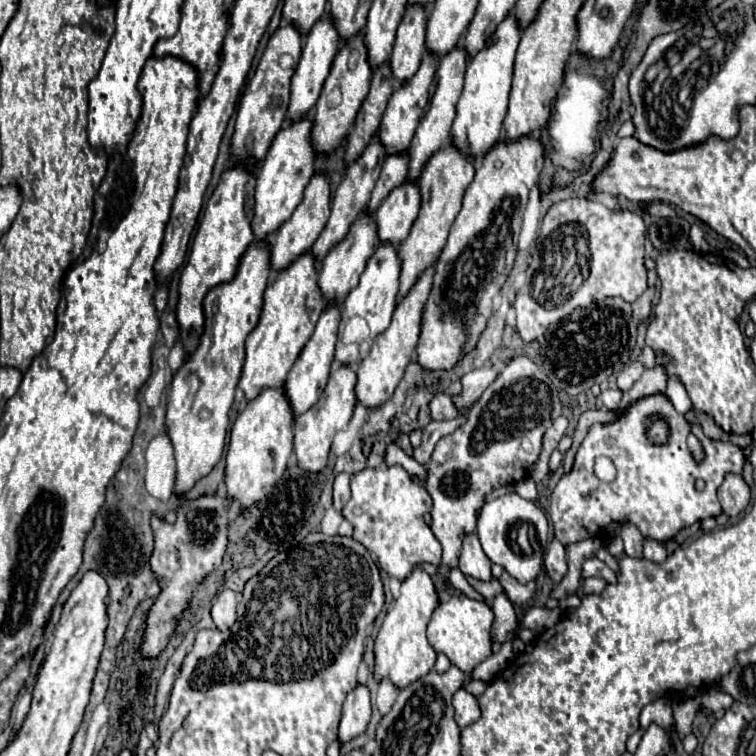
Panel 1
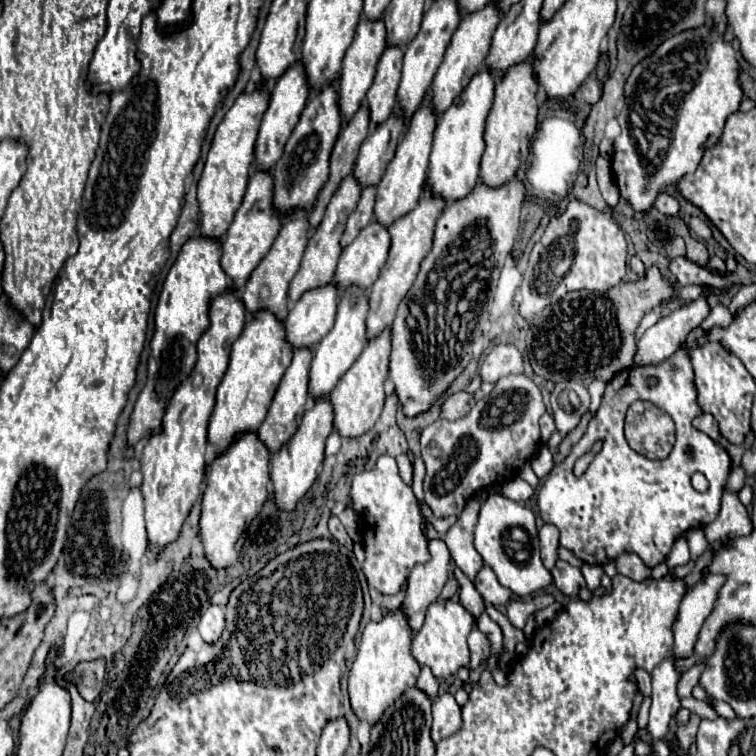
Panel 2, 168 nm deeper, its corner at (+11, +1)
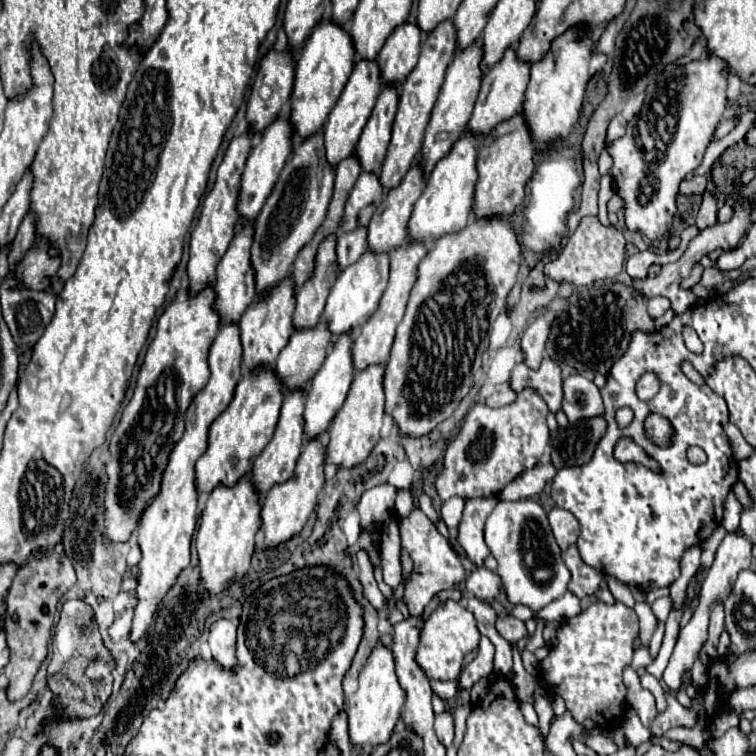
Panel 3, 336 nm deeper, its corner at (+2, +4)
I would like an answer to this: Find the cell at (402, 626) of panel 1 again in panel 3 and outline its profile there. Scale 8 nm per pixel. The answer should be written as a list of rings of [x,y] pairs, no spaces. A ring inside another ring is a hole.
[[[379,643],[371,651],[371,655],[367,657],[367,661],[359,673],[359,689],[345,701],[345,711],[349,715],[351,743],[361,745],[361,747],[365,747],[365,745],[375,747],[379,743],[389,741],[403,705],[405,705],[405,689],[401,689],[401,685],[397,681],[393,649],[391,649],[391,645]]]

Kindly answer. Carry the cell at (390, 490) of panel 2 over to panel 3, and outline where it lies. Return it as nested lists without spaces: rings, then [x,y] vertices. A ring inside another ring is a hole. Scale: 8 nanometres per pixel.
[[[413,507],[407,517],[399,517],[399,533],[401,533],[401,551],[407,551],[413,561],[413,571],[405,581],[403,601],[409,607],[409,613],[419,615],[423,613],[425,605],[437,591],[451,589],[457,583],[461,583],[465,579],[465,569],[461,565],[457,551],[451,549],[449,541],[435,529],[435,525],[419,507]]]

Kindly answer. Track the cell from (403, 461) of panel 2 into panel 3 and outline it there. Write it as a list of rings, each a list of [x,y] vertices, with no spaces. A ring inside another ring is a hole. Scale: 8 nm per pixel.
[[[419,493],[419,497],[417,497],[417,501],[419,501],[419,507],[421,507],[421,511],[431,519],[431,521],[437,521],[439,519],[439,515],[437,515],[437,511],[433,509],[433,503],[431,503],[431,499],[429,499],[429,495],[427,493]]]

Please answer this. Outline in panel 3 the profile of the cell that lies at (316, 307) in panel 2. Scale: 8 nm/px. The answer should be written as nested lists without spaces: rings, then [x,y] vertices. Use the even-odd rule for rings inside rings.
[[[321,325],[295,329],[289,343],[277,357],[277,373],[283,379],[285,389],[307,387],[311,377],[321,367],[329,347],[329,329]]]

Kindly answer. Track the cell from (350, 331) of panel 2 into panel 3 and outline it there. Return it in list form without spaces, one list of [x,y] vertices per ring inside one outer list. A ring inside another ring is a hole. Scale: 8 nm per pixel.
[[[345,333],[345,337],[337,337],[337,341],[333,341],[323,365],[319,367],[319,371],[315,373],[315,377],[309,383],[305,415],[303,415],[307,437],[317,437],[317,435],[327,431],[327,427],[331,425],[331,419],[335,417],[337,409],[343,405],[343,401],[347,397],[353,375],[355,375],[355,369],[353,369],[353,333]],[[311,387],[313,387],[313,393],[311,393]]]

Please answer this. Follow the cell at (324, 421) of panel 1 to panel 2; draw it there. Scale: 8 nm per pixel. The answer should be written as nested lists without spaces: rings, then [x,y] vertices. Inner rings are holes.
[[[316,400],[314,406],[304,414],[300,428],[292,440],[270,458],[270,480],[272,480],[272,496],[278,510],[292,512],[298,500],[312,488],[318,466],[324,458],[324,442],[332,434],[332,404],[328,400]]]

